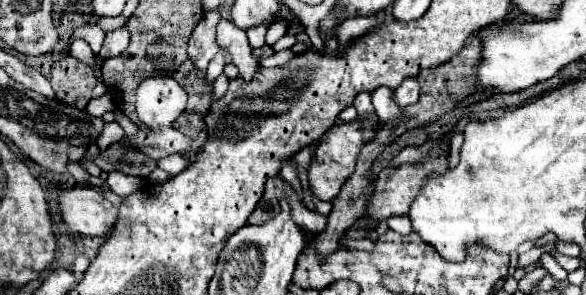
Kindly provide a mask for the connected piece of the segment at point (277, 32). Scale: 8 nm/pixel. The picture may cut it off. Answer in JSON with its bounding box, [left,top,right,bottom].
[266,18,288,46]

